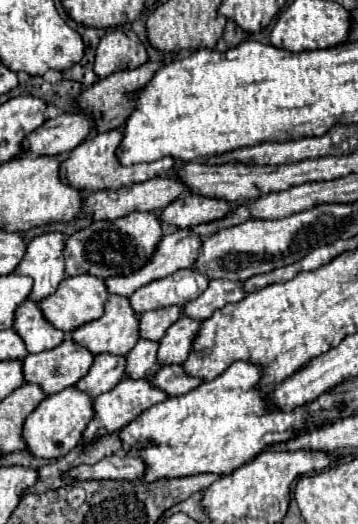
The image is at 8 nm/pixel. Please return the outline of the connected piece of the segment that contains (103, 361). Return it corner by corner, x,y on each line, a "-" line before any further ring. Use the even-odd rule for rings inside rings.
102,353
94,357
92,369
74,385
76,389
88,393
90,397
98,397
110,389
114,389
124,377
124,357

